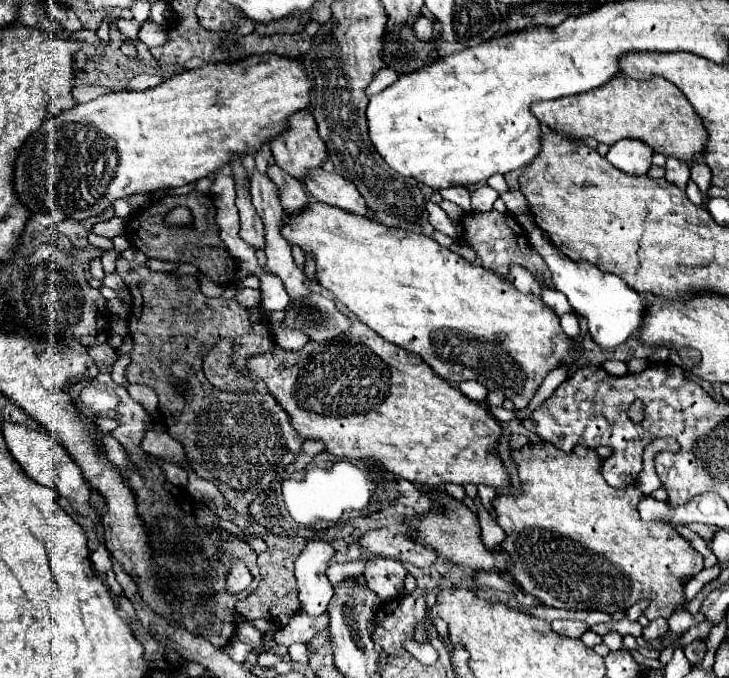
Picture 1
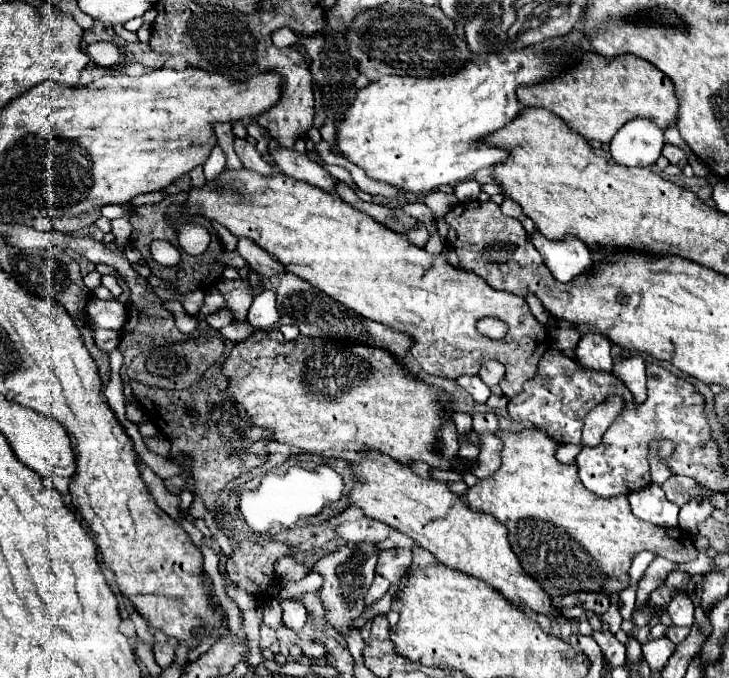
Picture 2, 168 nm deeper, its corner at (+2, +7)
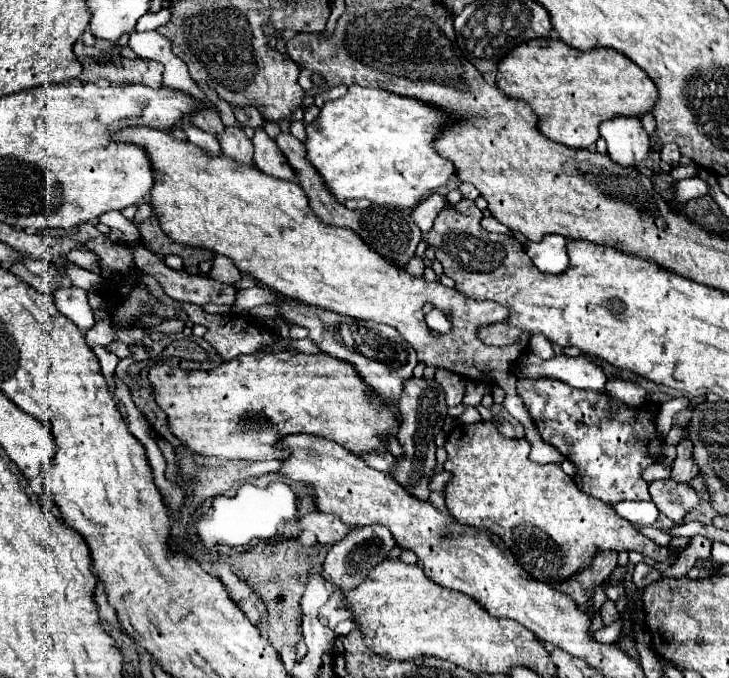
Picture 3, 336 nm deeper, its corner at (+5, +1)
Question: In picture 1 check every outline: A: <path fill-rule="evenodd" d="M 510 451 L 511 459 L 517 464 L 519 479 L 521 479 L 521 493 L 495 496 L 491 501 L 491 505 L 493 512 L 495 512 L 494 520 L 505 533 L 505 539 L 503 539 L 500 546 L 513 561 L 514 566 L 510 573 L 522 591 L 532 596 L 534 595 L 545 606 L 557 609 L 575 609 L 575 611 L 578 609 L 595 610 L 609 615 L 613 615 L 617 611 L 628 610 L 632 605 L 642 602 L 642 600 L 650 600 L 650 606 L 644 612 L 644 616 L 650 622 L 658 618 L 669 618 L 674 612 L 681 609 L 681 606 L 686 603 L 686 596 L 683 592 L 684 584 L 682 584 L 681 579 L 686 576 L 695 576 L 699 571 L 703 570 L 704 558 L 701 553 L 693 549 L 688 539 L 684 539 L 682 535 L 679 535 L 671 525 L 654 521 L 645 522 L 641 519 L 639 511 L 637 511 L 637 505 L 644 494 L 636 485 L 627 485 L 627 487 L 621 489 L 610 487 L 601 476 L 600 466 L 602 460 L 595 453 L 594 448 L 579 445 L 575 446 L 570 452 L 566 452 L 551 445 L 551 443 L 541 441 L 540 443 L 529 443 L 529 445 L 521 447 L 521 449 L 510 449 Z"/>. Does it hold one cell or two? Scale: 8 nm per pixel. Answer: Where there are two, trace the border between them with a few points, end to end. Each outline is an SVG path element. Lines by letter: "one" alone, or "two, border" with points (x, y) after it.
A: one

